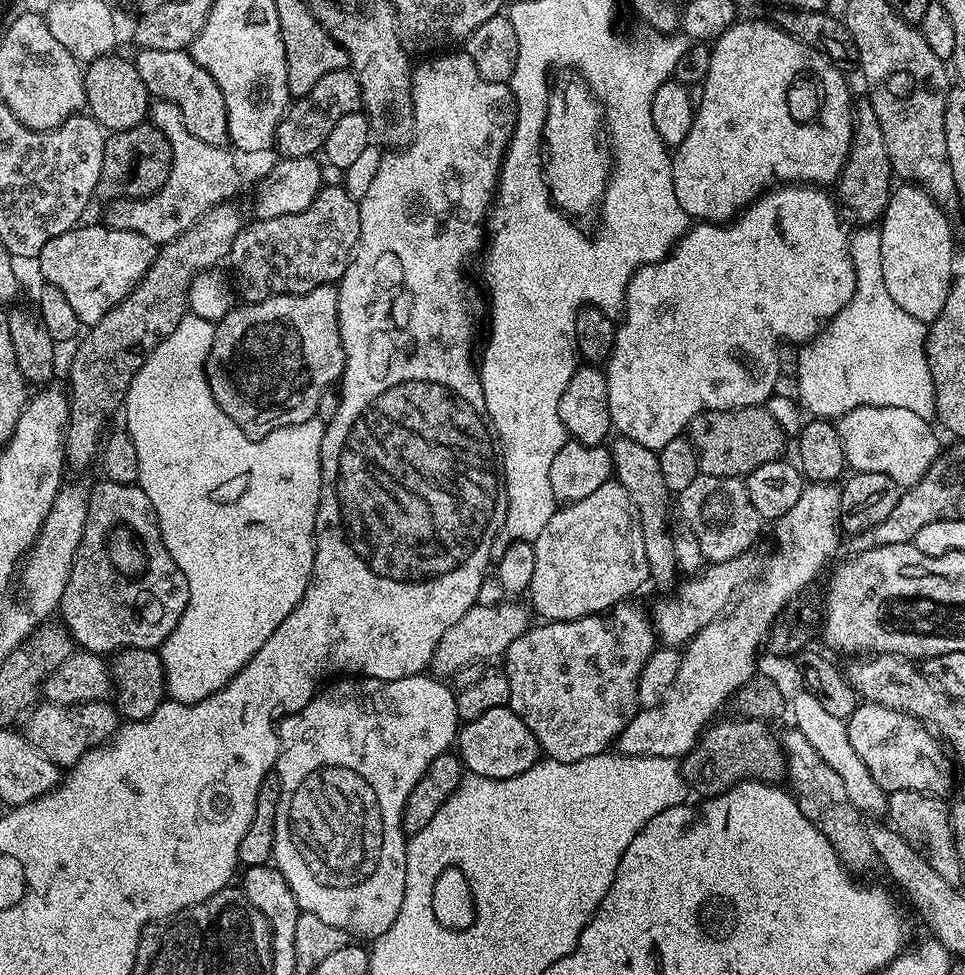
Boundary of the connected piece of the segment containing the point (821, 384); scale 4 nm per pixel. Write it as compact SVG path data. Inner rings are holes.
M860 226L857 229L857 232L853 231L850 236L852 265L856 275L856 289L852 301L799 349L796 375L777 376L774 393L784 400L792 400L800 392L801 402L816 418L839 418L862 406L902 406L902 410L914 410L914 414L919 416L935 417L934 390L928 386L923 392L918 381L908 380L908 376L921 376L924 382L931 381L926 354L928 329L918 318L913 318L906 314L906 310L899 308L894 298L890 298L890 290L886 290L886 281L882 278L882 238L879 227Z

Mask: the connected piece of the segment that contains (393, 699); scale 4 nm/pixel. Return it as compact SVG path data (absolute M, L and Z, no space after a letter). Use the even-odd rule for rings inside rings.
M431 674L407 676L397 680L379 680L362 676L340 678L332 683L321 687L312 701L295 717L296 725L292 728L292 741L289 744L287 741L281 747L280 756L276 759L274 772L280 778L280 801L272 860L274 867L282 874L282 878L286 878L301 912L318 914L322 922L327 922L330 926L338 926L342 931L347 932L349 937L375 938L390 930L390 926L394 926L394 918L398 918L398 910L402 910L402 898L406 894L406 854L408 853L408 840L404 831L406 802L414 786L418 786L418 782L434 762L434 758L438 758L438 754L449 751L457 743L458 729L462 721L456 712L456 692L451 687L448 689L443 679Z

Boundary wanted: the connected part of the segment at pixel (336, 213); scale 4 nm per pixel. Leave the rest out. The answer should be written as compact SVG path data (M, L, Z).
M336 184L321 187L314 202L298 214L245 223L234 238L230 257L230 265L240 279L239 295L253 304L271 296L297 296L323 284L336 284L346 274L359 233L357 197Z

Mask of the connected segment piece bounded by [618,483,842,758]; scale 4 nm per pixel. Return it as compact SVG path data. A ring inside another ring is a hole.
M809 483L802 490L802 498L798 498L793 508L786 510L786 514L782 514L780 519L775 521L774 528L776 528L776 549L773 550L772 557L763 565L754 587L735 601L730 614L710 622L697 636L688 641L680 657L678 678L674 680L674 686L670 686L663 702L653 708L640 708L636 717L620 731L618 748L623 755L662 758L687 756L700 740L704 729L721 715L720 707L723 704L727 705L739 688L757 675L756 655L759 654L763 644L765 647L776 621L781 619L785 611L783 608L827 566L828 559L835 554L836 547L840 544L840 536L842 537L840 488L835 483Z

